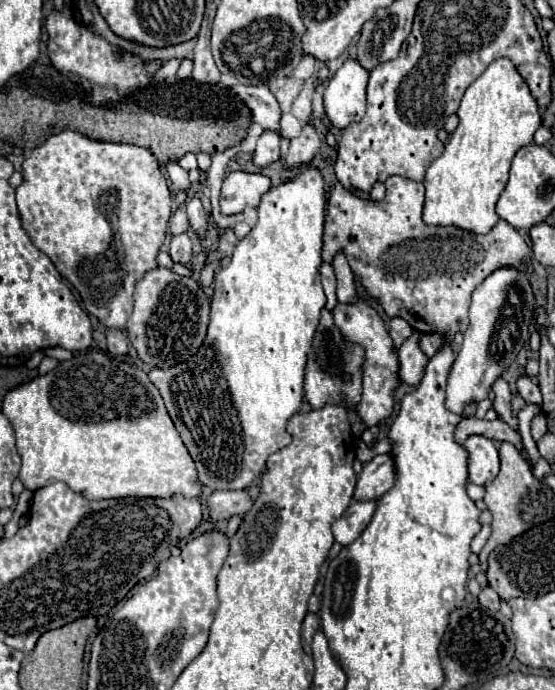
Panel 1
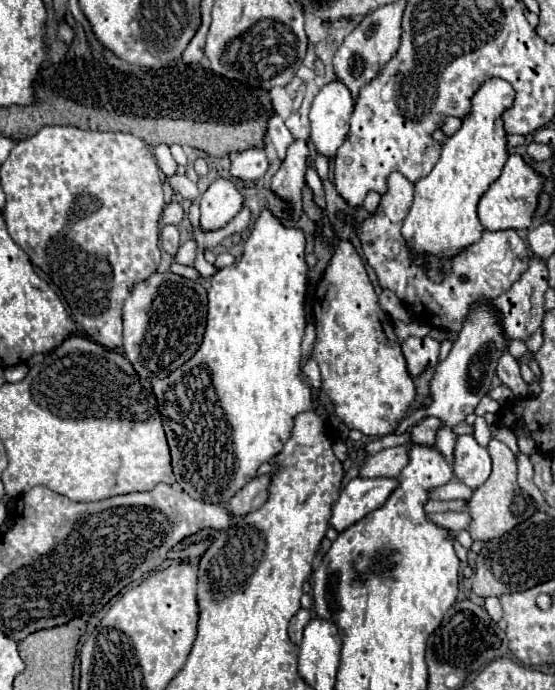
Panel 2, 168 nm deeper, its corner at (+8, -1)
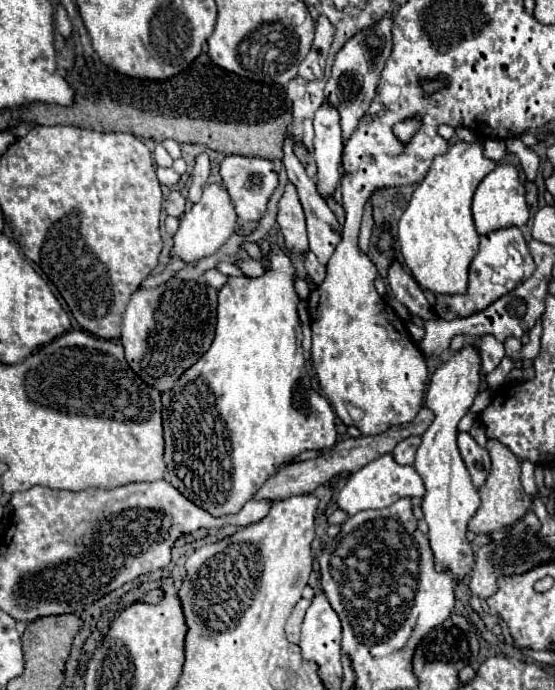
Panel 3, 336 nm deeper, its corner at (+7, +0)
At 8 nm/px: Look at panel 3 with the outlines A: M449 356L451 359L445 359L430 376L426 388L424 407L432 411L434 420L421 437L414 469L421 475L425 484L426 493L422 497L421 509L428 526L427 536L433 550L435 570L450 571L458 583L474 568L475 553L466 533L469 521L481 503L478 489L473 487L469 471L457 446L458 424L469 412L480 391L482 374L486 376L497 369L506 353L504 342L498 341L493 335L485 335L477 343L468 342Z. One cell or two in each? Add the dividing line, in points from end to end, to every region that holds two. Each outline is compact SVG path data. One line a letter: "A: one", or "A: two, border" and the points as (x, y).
A: two, border (475, 343), (480, 353), (480, 371), (482, 373)

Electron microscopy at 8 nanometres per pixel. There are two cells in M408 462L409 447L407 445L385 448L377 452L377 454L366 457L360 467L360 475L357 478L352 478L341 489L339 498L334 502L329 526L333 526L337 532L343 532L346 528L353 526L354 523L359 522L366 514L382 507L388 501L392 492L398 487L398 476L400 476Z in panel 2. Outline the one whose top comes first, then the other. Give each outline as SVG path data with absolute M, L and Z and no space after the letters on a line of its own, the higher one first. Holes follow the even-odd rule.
M407 445L393 446L385 448L366 457L363 465L360 467L360 475L365 478L400 476L403 468L409 462L409 447Z
M352 478L341 489L339 498L332 506L329 526L333 526L337 532L343 532L366 514L382 507L398 485L397 478Z

